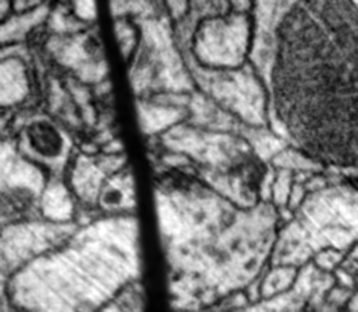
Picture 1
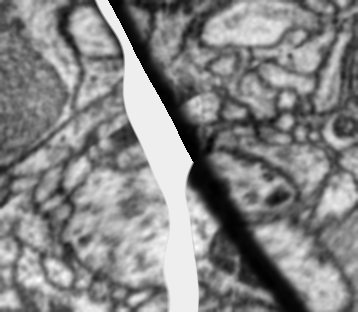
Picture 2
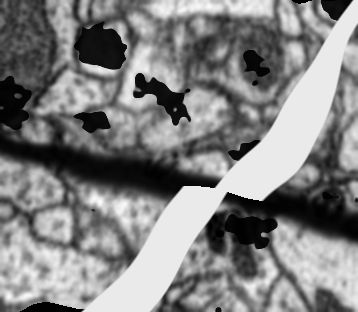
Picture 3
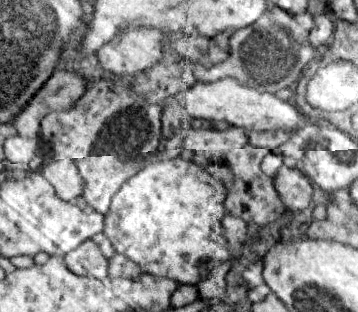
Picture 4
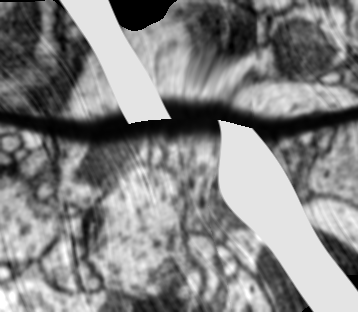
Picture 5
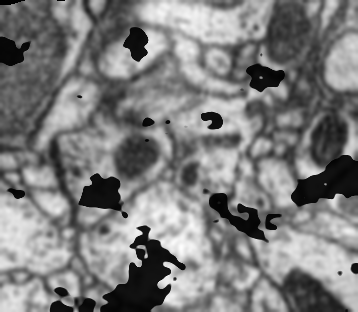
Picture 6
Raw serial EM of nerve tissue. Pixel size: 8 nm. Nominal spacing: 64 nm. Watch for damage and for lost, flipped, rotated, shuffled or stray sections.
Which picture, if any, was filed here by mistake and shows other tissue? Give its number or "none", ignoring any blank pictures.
none

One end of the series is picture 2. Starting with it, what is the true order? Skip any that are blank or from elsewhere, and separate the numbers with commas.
2, 1, 3, 6, 4, 5

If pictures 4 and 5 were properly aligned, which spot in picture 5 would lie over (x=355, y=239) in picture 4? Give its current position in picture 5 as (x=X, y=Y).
(x=350, y=192)

